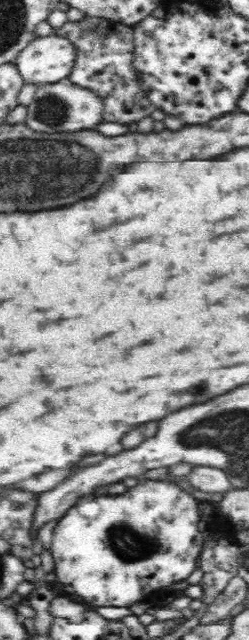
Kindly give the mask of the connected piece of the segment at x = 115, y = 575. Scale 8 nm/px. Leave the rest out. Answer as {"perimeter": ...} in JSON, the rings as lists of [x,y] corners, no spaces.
{"perimeter":[[[144,480],[118,496],[82,496],[62,518],[55,521],[50,551],[60,582],[74,586],[74,592],[96,606],[132,606],[146,600],[148,592],[168,588],[186,580],[198,568],[198,555],[204,544],[199,530],[202,520],[193,496],[170,482]]]}

